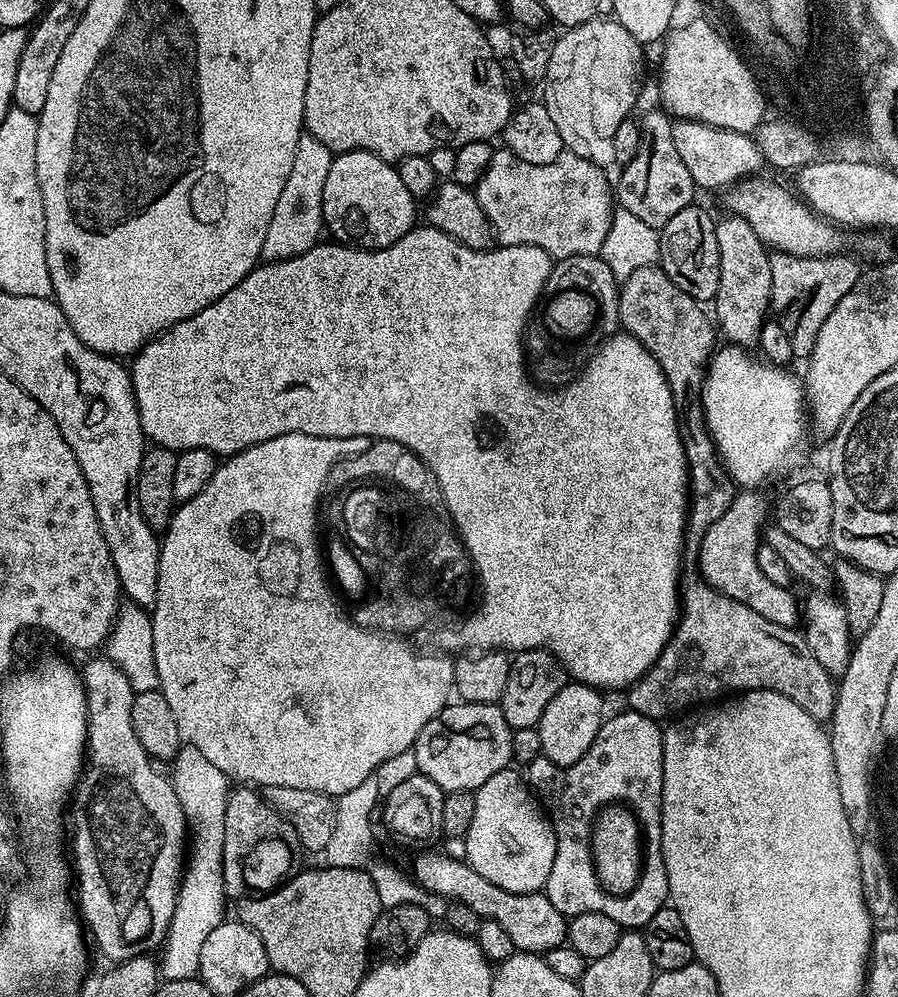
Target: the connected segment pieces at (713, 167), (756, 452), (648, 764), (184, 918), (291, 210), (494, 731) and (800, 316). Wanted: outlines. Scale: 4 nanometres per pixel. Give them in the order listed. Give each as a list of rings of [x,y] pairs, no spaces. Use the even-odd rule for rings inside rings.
[[[676,120],[672,125],[672,137],[686,170],[690,170],[690,178],[700,190],[727,190],[741,180],[755,177],[759,173],[756,171],[766,164],[755,139],[746,132],[722,130],[718,126],[710,126],[697,120]]]
[[[720,346],[712,353],[712,359],[708,361],[708,373],[704,376],[704,417],[708,423],[708,433],[712,435],[712,441],[716,443],[716,450],[720,453],[720,461],[724,464],[724,469],[732,478],[732,483],[744,490],[760,490],[765,486],[767,480],[776,480],[779,476],[784,476],[787,472],[792,472],[795,468],[800,468],[804,464],[804,459],[808,456],[808,432],[810,436],[810,412],[806,407],[806,393],[804,391],[804,381],[799,375],[788,372],[787,367],[778,364],[769,364],[763,359],[755,360],[751,356],[749,349],[744,346]]]
[[[631,710],[609,715],[598,730],[598,738],[578,762],[563,768],[541,754],[526,766],[526,780],[548,813],[556,831],[556,853],[550,878],[542,892],[564,917],[580,914],[606,914],[624,930],[643,930],[646,922],[668,903],[667,868],[660,849],[662,814],[662,758],[664,733],[657,721]],[[611,805],[627,806],[641,825],[646,826],[646,859],[640,880],[624,896],[613,896],[595,874],[576,876],[576,860],[586,856],[584,808],[603,810]],[[649,832],[649,836],[648,836]]]
[[[184,744],[178,750],[178,754],[171,760],[170,779],[174,786],[174,794],[178,794],[178,802],[182,802],[182,810],[184,818],[188,821],[189,829],[196,838],[194,840],[194,848],[190,850],[190,859],[187,863],[185,872],[183,873],[179,894],[176,897],[176,906],[174,916],[171,918],[171,924],[165,936],[165,942],[162,946],[164,958],[159,961],[158,968],[161,977],[167,981],[184,980],[197,977],[201,964],[202,945],[206,942],[207,935],[210,934],[216,926],[222,924],[226,918],[226,903],[228,897],[225,894],[224,880],[224,862],[223,862],[223,834],[225,827],[223,825],[224,811],[226,810],[229,793],[230,781],[226,774],[222,774],[222,770],[218,770],[218,766],[208,761],[207,758],[198,750],[194,750],[194,746]]]
[[[307,134],[298,138],[294,166],[290,166],[290,178],[286,178],[286,187],[278,198],[278,206],[274,206],[274,218],[270,218],[270,226],[266,230],[266,242],[262,242],[262,257],[265,261],[289,260],[316,247],[324,228],[322,186],[326,186],[326,174],[330,174],[333,159],[333,152],[322,146],[318,138]]]
[[[463,702],[449,703],[438,715],[418,734],[414,751],[417,758],[419,775],[430,778],[445,792],[475,792],[482,782],[494,778],[503,768],[513,763],[512,734],[514,729],[506,722],[499,704],[465,704]]]
[[[773,251],[769,255],[772,279],[771,311],[779,320],[782,330],[790,334],[792,355],[807,358],[818,342],[822,322],[830,318],[830,310],[842,302],[842,298],[858,282],[862,268],[845,254],[835,256],[791,256],[789,252]]]

